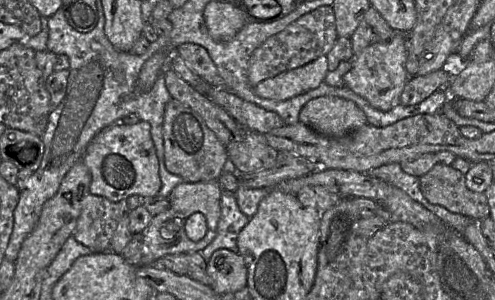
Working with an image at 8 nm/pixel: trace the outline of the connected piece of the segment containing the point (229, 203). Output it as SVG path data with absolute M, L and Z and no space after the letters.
M222 189L221 216L217 225L217 233L212 242L201 251L204 260L208 262L218 249L229 249L239 253L237 238L249 220L250 217L240 210L235 193Z

